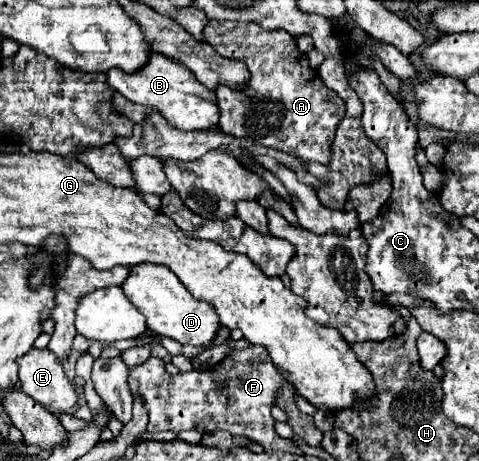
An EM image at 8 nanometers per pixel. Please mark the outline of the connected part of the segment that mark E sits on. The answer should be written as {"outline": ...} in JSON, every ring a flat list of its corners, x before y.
{"outline":[[31,348,17,360,17,366,21,390,35,402,57,412,67,412,77,404,75,386,51,350]]}

